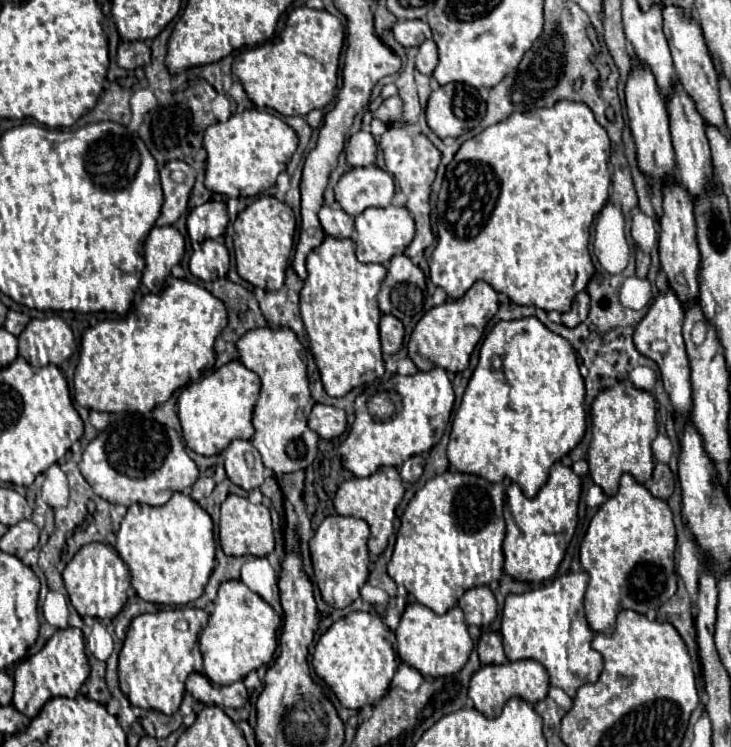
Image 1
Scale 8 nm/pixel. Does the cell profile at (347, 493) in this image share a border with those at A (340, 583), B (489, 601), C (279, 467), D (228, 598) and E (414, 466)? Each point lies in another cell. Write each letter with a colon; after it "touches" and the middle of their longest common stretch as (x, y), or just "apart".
A: touches (367, 525)
B: apart
C: apart
D: apart
E: touches (401, 476)

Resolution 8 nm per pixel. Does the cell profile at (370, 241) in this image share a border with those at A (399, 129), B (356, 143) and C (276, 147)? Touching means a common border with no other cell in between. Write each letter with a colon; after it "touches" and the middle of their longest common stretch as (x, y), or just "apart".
A: touches (414, 227)
B: apart
C: apart

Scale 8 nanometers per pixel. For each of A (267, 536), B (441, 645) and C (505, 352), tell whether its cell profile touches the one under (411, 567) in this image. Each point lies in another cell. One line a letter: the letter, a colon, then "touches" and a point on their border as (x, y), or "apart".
A: apart
B: touches (432, 609)
C: touches (480, 476)

